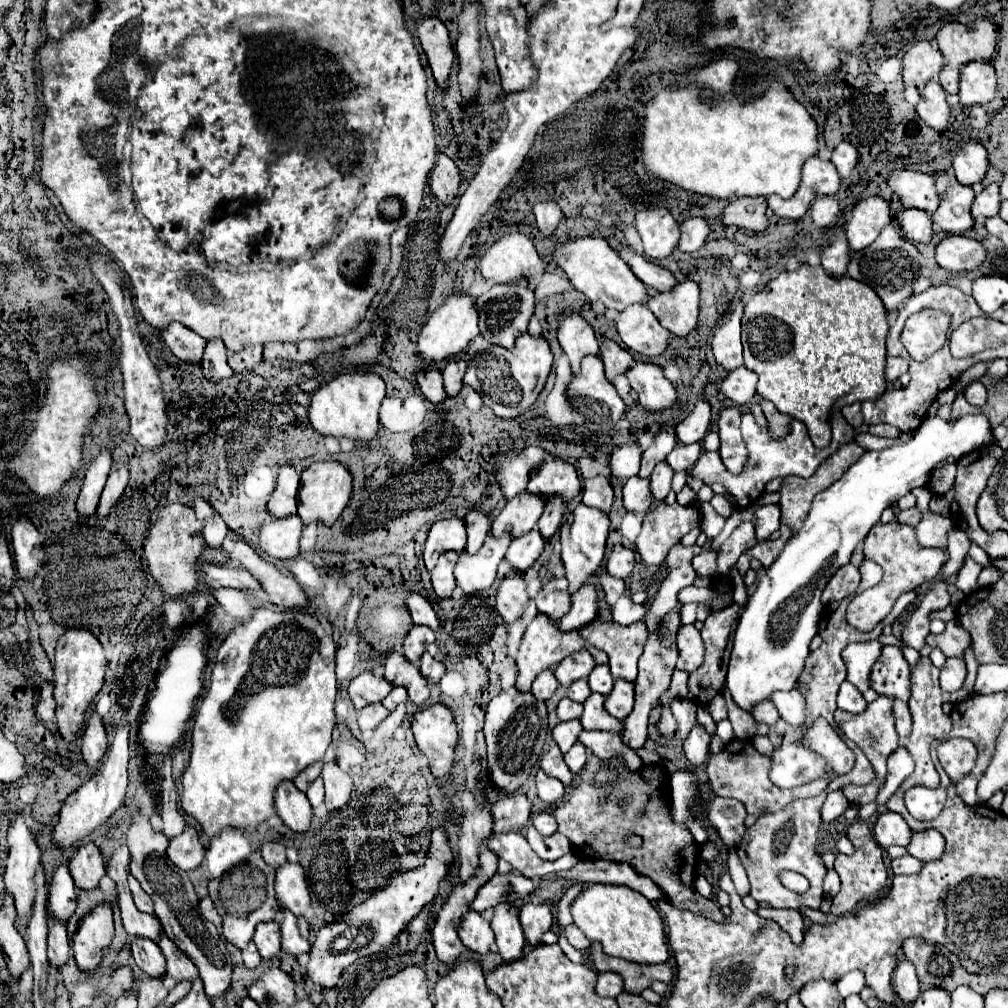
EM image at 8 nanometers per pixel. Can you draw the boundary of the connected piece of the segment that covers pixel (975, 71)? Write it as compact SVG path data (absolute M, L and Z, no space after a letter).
M969 62L961 68L959 100L963 106L987 104L995 98L995 70L989 62Z

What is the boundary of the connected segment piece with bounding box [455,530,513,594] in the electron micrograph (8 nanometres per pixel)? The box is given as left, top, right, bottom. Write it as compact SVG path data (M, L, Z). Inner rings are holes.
M509 530L501 538L489 534L477 554L469 554L465 550L459 552L459 560L455 566L457 586L461 586L465 594L475 594L489 588L495 582L497 566L503 560L507 544L511 540L513 538Z

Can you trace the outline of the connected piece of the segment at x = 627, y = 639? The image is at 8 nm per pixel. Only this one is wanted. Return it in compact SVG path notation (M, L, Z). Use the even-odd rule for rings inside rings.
M643 620L629 626L617 622L591 622L579 630L579 634L595 648L603 650L609 656L609 668L613 678L623 678L635 682L637 678L637 660L647 642L647 626Z

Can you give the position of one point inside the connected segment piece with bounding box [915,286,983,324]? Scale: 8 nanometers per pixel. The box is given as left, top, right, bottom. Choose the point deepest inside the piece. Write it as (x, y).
(959, 306)

